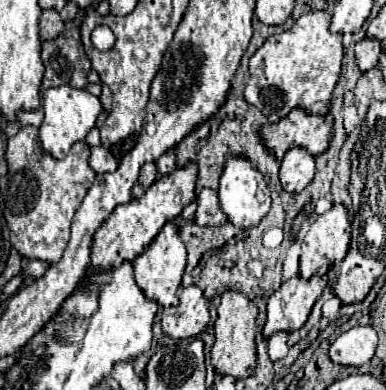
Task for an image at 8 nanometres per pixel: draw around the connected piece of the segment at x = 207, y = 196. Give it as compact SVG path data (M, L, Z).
M204 187L198 195L198 209L196 209L196 223L198 225L210 225L210 227L218 227L222 223L226 223L228 217L224 215L224 211L220 209L218 203L218 195L216 191Z

